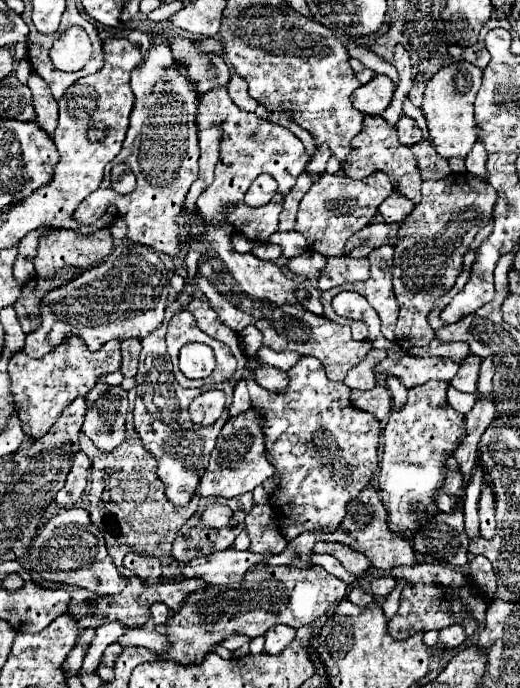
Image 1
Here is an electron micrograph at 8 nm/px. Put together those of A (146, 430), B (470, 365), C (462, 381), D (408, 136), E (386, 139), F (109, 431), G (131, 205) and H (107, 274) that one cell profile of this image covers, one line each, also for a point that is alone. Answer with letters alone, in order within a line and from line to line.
A
B C
D
E
F
G
H

